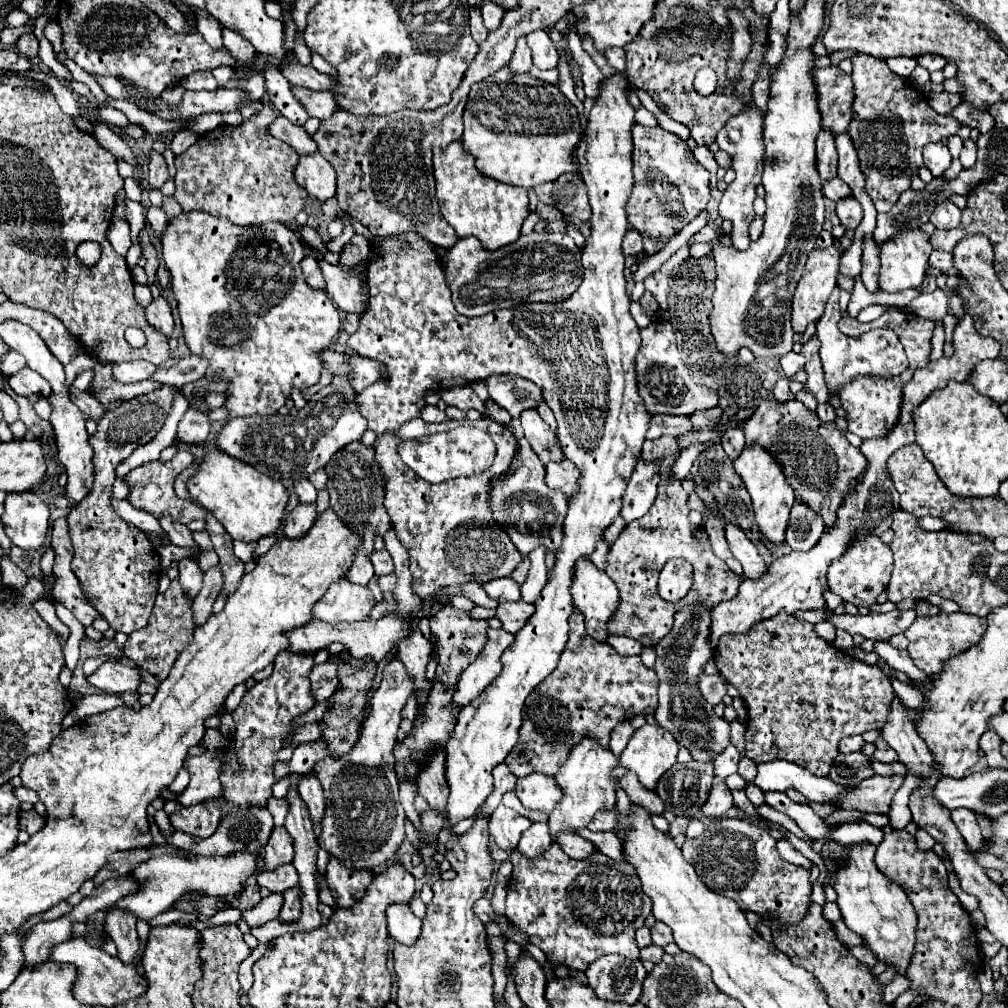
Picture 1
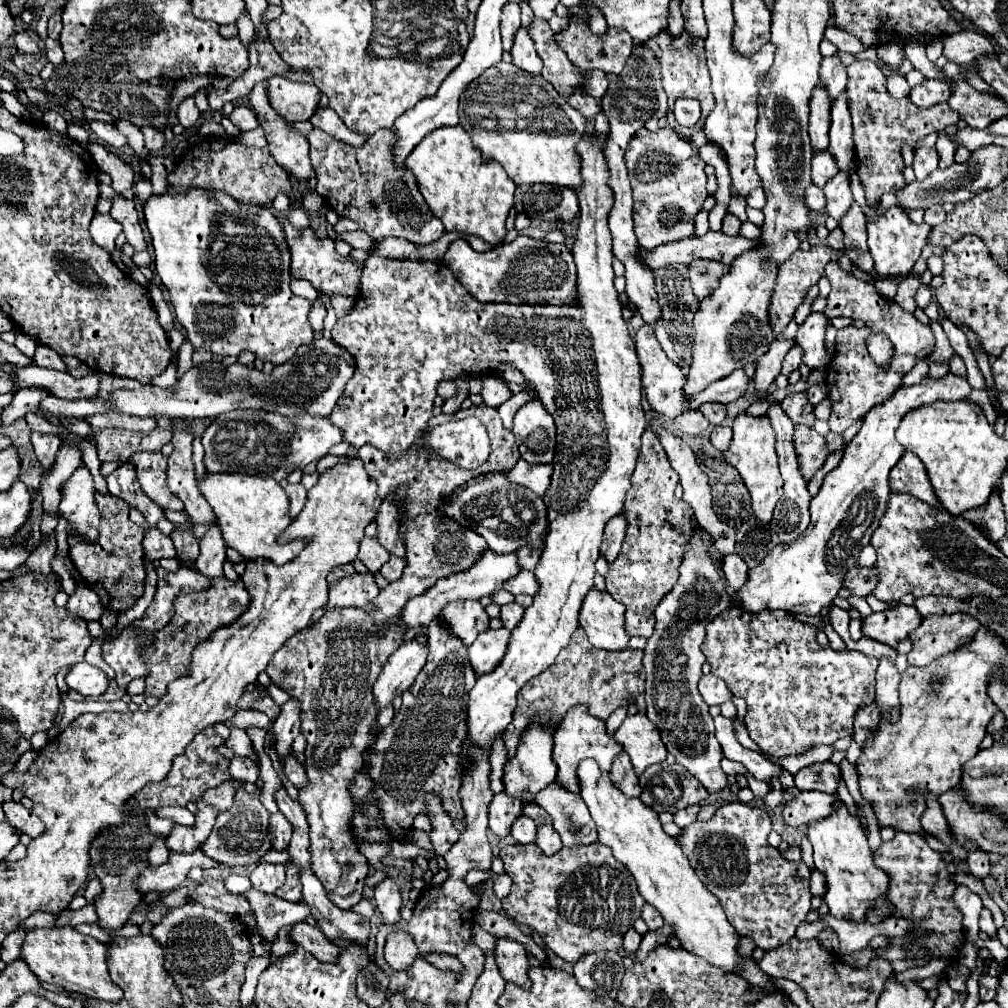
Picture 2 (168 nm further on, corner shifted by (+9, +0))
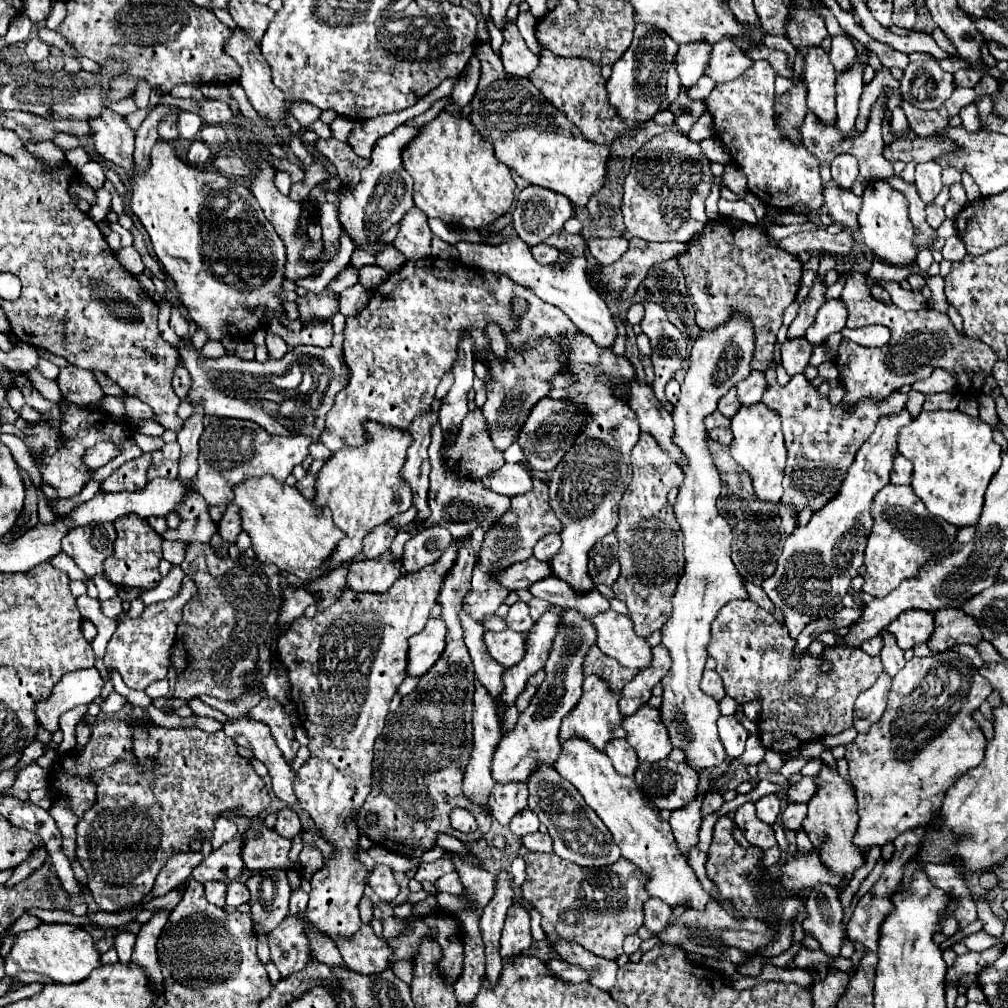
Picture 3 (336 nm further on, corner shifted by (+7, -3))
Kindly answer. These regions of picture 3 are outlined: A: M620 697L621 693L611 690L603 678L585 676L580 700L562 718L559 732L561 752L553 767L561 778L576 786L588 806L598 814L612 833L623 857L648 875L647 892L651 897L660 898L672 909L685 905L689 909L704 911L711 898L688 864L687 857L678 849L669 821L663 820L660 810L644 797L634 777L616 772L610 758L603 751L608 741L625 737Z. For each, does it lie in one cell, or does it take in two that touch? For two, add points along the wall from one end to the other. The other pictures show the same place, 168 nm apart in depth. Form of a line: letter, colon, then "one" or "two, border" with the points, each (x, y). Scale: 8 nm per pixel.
A: two, border (561, 743), (568, 737), (577, 735), (586, 738), (602, 750)

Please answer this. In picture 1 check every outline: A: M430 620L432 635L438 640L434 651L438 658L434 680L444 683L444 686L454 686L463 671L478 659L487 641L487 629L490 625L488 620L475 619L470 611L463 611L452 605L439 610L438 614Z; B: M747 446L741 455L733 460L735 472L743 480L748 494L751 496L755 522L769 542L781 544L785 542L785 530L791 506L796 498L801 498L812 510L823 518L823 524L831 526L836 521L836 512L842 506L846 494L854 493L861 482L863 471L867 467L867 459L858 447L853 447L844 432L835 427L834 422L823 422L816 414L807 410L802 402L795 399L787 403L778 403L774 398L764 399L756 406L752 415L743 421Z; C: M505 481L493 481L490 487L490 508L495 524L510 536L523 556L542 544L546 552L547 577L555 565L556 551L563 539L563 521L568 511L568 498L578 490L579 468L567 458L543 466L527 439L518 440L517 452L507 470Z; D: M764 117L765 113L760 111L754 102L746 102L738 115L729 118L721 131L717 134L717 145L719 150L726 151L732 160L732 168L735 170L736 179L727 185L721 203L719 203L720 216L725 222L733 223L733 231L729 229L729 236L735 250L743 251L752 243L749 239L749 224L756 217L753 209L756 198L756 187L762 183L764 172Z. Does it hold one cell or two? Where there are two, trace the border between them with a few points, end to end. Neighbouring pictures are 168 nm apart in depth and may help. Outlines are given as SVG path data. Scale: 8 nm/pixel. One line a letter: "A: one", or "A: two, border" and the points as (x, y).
A: one
B: two, border (747, 445), (757, 442), (782, 467), (795, 498)
C: two, border (544, 466), (544, 482), (551, 488), (559, 490), (567, 498)
D: one

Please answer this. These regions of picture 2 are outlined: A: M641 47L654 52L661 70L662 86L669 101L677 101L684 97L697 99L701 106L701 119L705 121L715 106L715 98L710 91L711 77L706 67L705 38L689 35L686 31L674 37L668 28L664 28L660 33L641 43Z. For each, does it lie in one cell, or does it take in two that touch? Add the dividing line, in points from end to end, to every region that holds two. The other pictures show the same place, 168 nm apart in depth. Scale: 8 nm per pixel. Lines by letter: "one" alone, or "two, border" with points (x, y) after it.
A: one

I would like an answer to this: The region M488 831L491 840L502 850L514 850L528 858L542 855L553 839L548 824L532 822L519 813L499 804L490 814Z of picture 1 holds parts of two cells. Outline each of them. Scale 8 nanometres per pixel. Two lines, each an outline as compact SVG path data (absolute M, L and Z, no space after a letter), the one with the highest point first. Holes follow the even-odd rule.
M502 804L492 811L488 820L490 838L502 850L516 849L521 835L529 827L532 827L532 821Z
M532 822L532 827L529 827L521 835L521 840L517 844L517 851L528 858L539 857L551 846L552 842L553 839L550 830L548 830L548 824Z

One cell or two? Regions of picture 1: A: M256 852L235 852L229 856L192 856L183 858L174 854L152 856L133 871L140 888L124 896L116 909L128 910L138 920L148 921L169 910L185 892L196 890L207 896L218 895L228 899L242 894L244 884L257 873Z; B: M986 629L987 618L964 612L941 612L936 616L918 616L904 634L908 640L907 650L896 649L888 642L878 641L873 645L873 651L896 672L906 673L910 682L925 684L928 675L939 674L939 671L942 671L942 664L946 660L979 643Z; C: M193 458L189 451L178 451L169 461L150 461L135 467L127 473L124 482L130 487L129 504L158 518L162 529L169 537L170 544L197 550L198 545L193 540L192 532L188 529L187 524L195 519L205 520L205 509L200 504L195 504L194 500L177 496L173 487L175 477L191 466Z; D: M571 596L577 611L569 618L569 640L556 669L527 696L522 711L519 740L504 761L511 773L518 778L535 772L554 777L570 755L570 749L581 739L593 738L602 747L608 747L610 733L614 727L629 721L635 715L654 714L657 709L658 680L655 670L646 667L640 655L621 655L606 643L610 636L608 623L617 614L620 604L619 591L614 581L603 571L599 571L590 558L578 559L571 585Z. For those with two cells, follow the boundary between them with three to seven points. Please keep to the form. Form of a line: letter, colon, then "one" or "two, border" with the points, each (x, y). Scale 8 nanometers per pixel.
A: one
B: two, border (907, 650), (912, 662), (927, 675)
C: two, border (158, 518), (166, 513), (186, 525)
D: two, border (577, 611), (582, 615), (585, 631), (596, 640), (605, 642)

